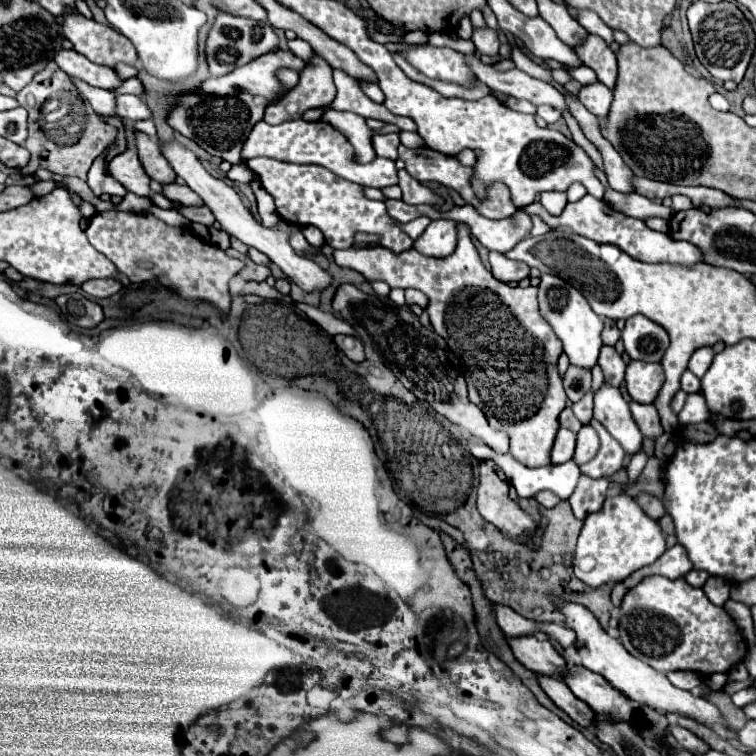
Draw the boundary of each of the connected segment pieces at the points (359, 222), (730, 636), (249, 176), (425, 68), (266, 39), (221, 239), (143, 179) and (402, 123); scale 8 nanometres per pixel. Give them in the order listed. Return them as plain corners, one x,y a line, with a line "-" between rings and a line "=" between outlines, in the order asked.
269,157
249,159
247,165
259,175
263,189
275,199
277,215
289,225
315,225
325,235
325,243
333,249
341,249
343,241
347,245
355,245
355,233
373,233
379,235
379,245
401,253
413,247
413,239
395,225
395,221
387,215
383,201
371,201
365,197
363,187
335,175
333,171
321,165
297,165
275,161
=
661,575
645,577
625,595
619,641
631,655
643,659
655,671
693,671
701,677
729,673
747,653
747,641
723,607
713,605
703,589
691,587
685,579
673,581
=
239,163
239,165
233,165
233,167
231,167
231,171
227,173
227,177
229,177
231,181
239,181
239,183
249,185
249,183
253,181
253,171
251,171
245,163
=
415,47
411,51
403,51
403,57
411,61
421,73
433,79
443,79
443,81
453,81
453,83
463,83
471,85
475,75
467,67
463,53
447,49
447,47
=
219,13
215,17
215,23
211,25
211,29
207,33
207,41
205,41
205,59
207,59
207,65
209,65
209,73
213,77
227,75
227,71
233,71
235,67
251,63
253,59
269,53
277,45
279,45
279,39
273,33
269,23
=
213,226
209,227
209,233
211,235
210,242
225,251
230,245
230,236
224,230
218,230
=
125,123
125,133
127,133
127,151
117,155
115,159
109,161
107,169
113,175
115,181
119,181
129,193
135,193
139,197
147,197
149,191
149,177
143,171
143,165
139,163
137,155
135,155
135,143
133,143
133,127
=
333,69
333,79
335,79
335,85
337,85
337,97
333,101
335,109
339,109
339,111
353,111
353,113
359,113
365,119
379,119
379,121
385,121
385,123
397,123
403,131
417,133
417,127
415,127
413,119
395,117
393,113
389,115
387,109
383,105
373,103
361,91
357,81
351,75
347,75
345,71

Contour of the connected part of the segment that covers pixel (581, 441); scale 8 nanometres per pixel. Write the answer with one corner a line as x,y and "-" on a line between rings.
583,425
577,433
577,449
575,449
575,461
577,465
583,465
591,461
599,451
599,437
591,425

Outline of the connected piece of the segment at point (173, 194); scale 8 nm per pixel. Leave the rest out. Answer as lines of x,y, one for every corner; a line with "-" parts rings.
167,183
163,185
163,195
173,201
173,203
181,203
181,205
203,205
203,201
199,199
199,195
195,191
191,191
187,185
177,185
177,183

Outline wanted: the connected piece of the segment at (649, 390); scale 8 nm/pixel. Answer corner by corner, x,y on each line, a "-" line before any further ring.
631,361
625,375
625,383
631,399
643,405
649,405
657,399
663,379
665,375
659,363
643,363
643,361

